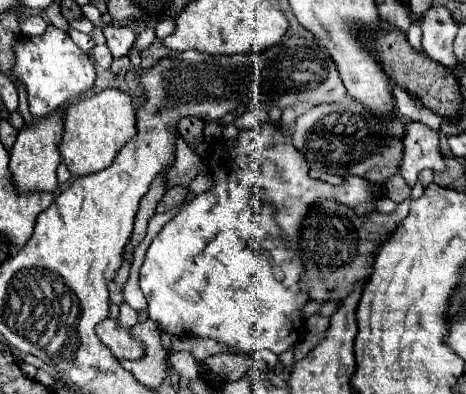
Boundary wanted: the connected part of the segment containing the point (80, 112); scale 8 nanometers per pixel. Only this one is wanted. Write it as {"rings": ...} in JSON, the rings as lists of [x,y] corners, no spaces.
{"rings":[[[106,88],[104,92],[72,104],[64,112],[64,142],[60,154],[72,176],[94,174],[112,164],[114,156],[136,136],[136,112],[132,98],[120,88]]]}

